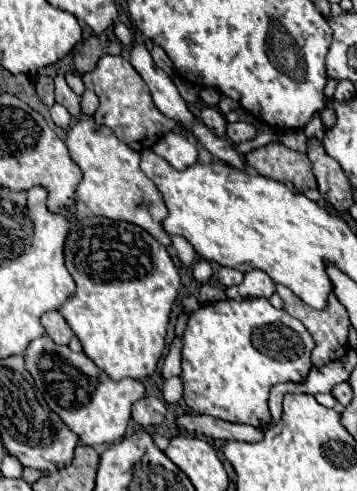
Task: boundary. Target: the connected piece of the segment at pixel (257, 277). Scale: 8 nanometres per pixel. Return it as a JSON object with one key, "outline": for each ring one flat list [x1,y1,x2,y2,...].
{"outline":[[251,270,245,274,243,282,225,290,229,298,243,300,243,298,271,298,275,294,275,282,263,270]]}

